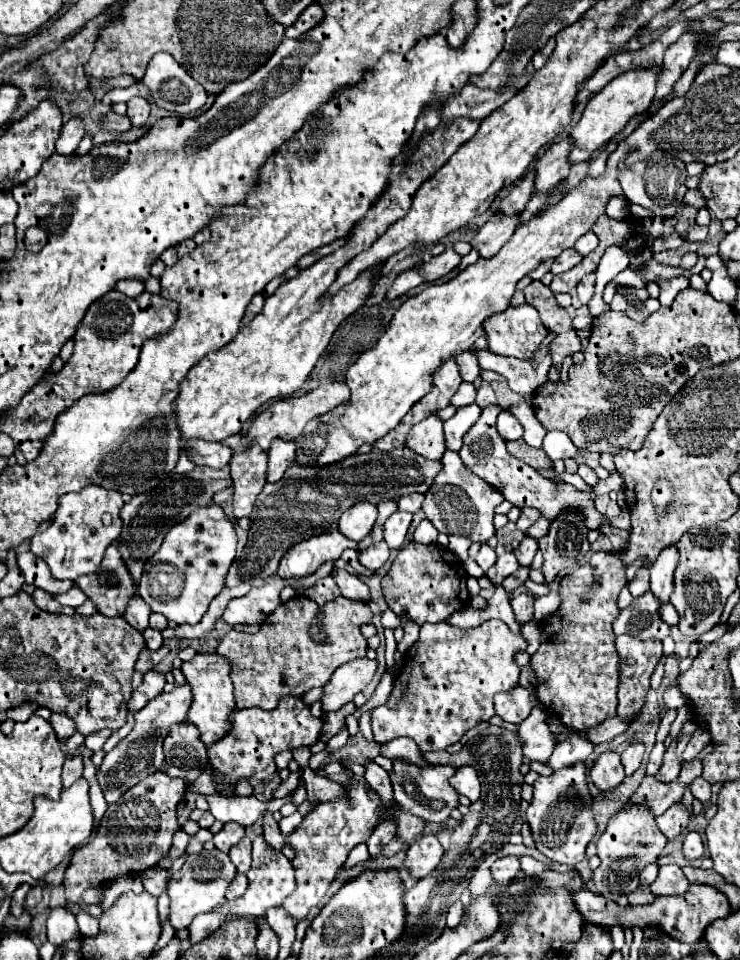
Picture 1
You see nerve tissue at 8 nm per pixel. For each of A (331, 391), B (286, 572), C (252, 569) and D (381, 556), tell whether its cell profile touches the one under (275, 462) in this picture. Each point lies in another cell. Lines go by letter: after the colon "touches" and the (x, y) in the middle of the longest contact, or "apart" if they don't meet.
A: touches (279, 437)
B: apart
C: touches (282, 476)
D: apart

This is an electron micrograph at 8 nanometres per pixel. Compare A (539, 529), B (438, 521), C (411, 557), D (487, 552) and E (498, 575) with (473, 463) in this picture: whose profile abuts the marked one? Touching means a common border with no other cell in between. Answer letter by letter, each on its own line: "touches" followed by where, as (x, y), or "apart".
A: touches (545, 517)
B: touches (479, 476)
C: apart
D: apart
E: apart

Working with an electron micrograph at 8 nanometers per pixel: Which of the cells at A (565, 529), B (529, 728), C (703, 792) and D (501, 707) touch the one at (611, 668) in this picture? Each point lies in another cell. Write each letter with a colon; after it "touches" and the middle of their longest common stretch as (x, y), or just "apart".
A: touches (575, 567)
B: touches (543, 707)
C: apart
D: touches (535, 695)

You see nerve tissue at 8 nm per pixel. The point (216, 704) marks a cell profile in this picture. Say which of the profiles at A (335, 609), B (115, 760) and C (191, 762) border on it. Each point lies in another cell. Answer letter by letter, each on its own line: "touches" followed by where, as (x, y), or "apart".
A: touches (229, 675)
B: touches (191, 700)
C: touches (198, 731)

